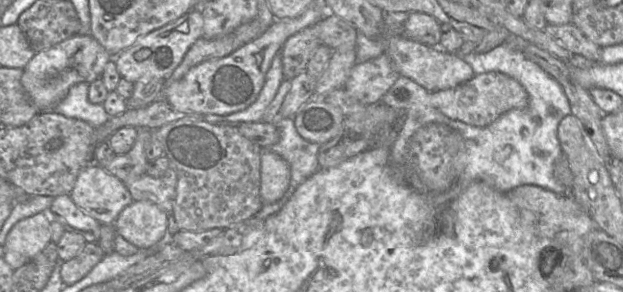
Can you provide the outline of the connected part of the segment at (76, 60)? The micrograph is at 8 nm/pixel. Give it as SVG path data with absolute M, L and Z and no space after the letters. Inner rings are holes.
M77 34L48 50L35 53L23 68L21 83L39 111L49 111L66 97L73 85L91 83L100 78L105 65L112 59L114 58L91 34Z

